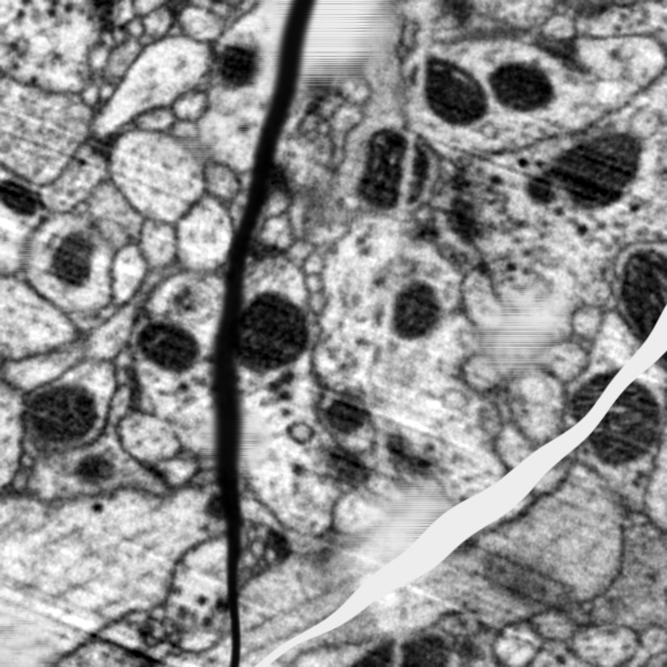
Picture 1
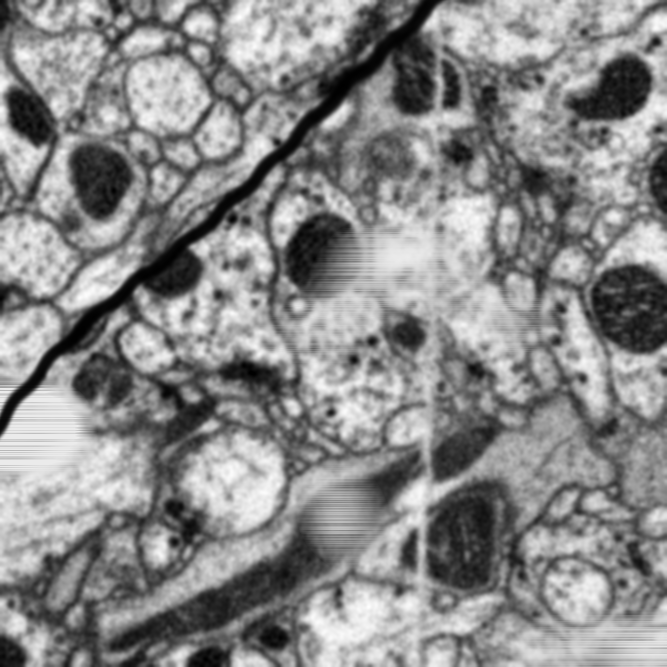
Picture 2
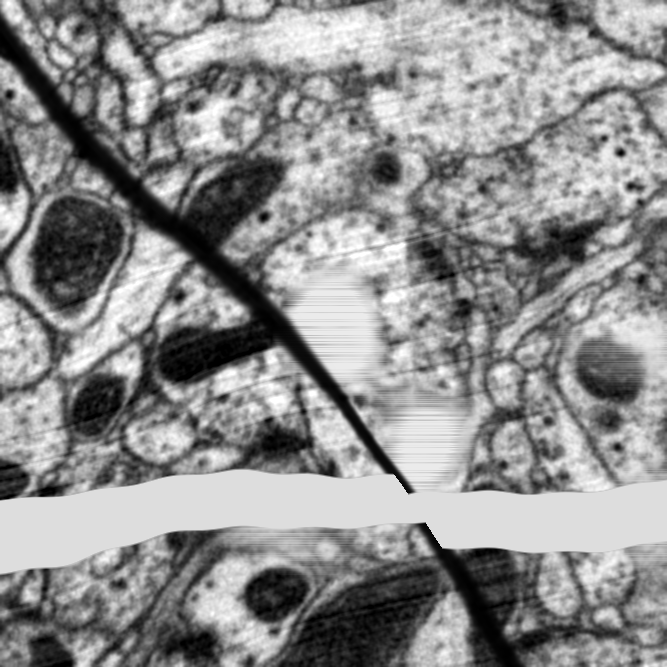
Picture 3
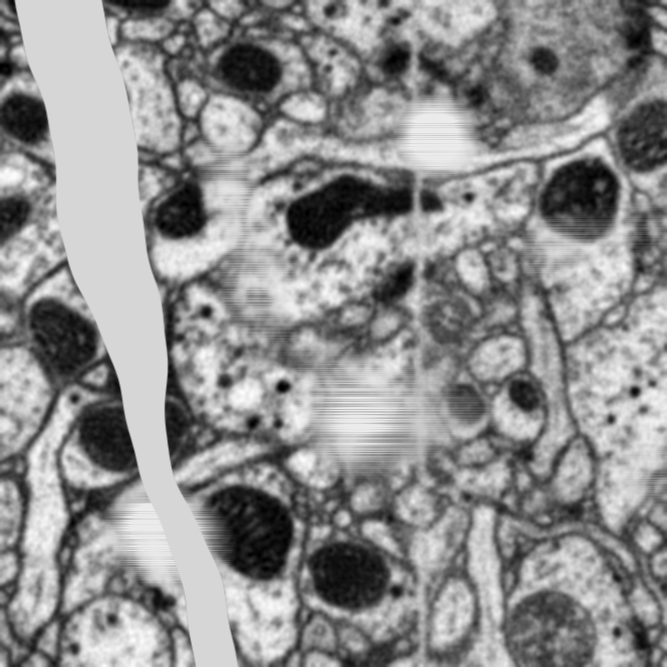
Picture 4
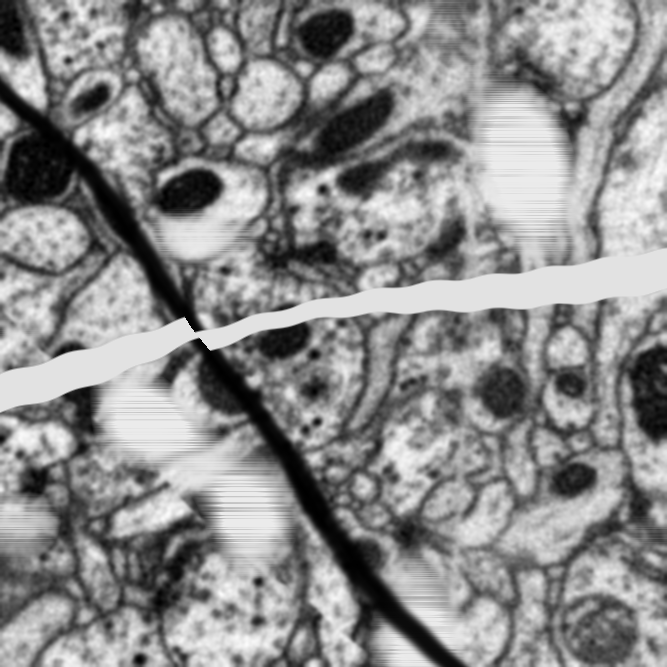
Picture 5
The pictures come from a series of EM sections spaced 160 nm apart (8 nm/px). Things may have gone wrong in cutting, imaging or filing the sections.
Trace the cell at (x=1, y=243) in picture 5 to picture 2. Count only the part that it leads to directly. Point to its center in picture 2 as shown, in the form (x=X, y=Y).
(x=24, y=252)

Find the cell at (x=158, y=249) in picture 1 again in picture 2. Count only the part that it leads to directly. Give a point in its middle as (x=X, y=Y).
(x=180, y=153)

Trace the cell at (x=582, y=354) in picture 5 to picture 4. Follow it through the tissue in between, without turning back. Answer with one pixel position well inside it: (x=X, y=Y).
(x=500, y=357)

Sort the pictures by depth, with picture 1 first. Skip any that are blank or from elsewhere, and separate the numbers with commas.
1, 2, 3, 5, 4

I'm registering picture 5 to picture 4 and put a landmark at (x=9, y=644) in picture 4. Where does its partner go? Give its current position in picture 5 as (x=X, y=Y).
(x=111, y=596)

